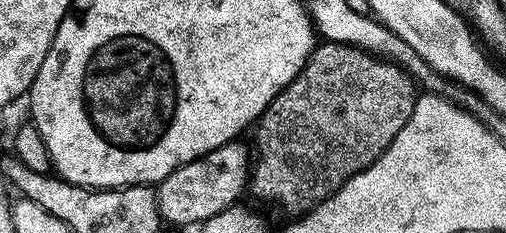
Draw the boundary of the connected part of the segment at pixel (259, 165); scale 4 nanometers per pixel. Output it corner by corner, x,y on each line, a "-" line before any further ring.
321,41
296,79
264,109
258,119
250,194
252,190
254,197
281,206
286,213
292,214
288,216
303,216
314,207
321,206
355,174
382,157
394,136
398,136
410,120
417,97
417,83
401,66
375,58
373,54
346,43

